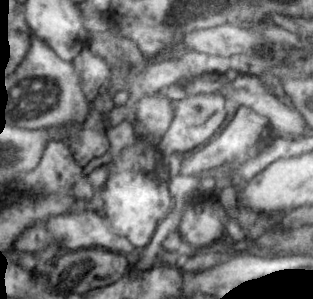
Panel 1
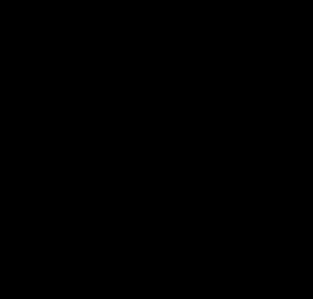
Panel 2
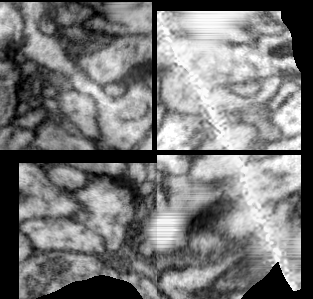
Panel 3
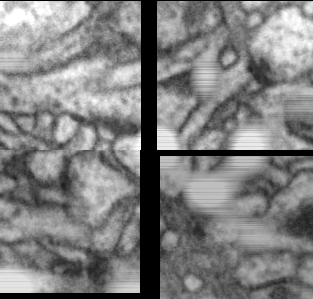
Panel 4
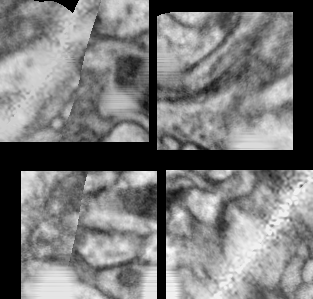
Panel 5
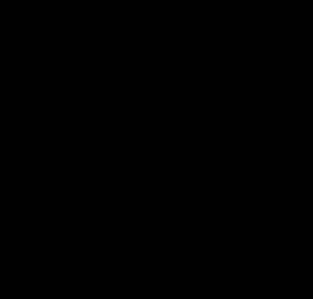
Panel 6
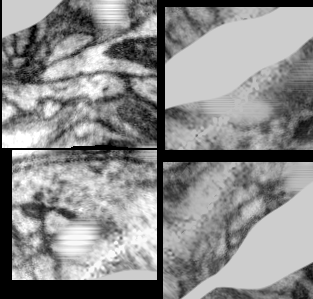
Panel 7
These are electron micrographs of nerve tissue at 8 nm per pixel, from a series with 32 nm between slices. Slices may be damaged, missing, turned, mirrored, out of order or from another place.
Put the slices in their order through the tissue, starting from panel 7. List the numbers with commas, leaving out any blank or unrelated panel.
7, 5, 4, 3, 1

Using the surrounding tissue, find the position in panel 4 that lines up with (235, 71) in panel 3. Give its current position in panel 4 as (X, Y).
(31, 103)

